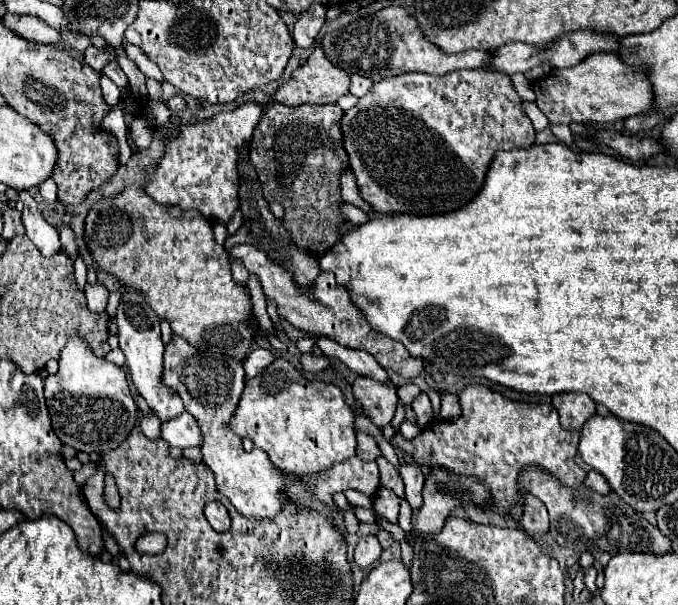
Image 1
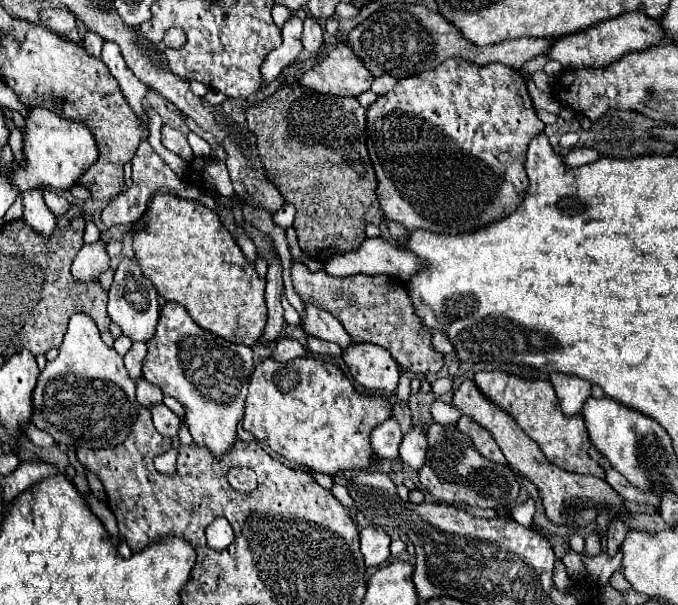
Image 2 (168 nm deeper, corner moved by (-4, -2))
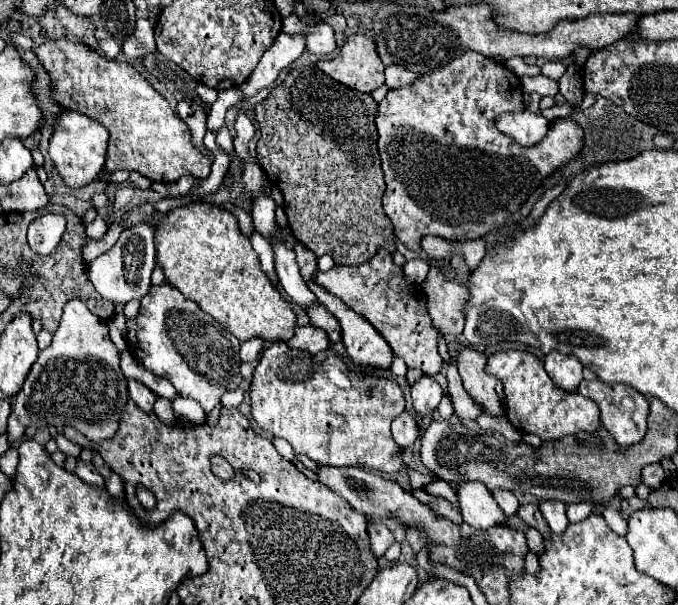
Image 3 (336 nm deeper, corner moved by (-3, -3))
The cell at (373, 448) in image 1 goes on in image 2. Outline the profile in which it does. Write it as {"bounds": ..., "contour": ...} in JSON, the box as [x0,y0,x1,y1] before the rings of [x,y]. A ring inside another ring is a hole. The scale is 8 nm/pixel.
{"bounds":[372,420,402,460],"contour":[[[386,420],[382,424],[378,424],[372,430],[372,450],[376,456],[384,458],[384,460],[396,460],[398,458],[398,446],[402,440],[402,432],[396,420]]]}

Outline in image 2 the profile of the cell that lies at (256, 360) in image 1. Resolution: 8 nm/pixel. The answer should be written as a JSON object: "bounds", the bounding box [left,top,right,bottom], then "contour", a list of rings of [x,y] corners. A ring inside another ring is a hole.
{"bounds":[272,340,306,362],"contour":[[[280,340],[276,342],[276,348],[272,350],[272,360],[278,360],[278,362],[288,362],[288,360],[294,360],[294,358],[300,358],[300,356],[306,356],[306,350],[300,342],[296,340]]]}

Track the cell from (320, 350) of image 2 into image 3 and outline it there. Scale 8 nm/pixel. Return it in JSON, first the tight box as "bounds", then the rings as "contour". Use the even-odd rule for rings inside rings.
{"bounds":[307,303,341,343],"contour":[[[315,303],[313,307],[309,307],[307,315],[309,315],[309,319],[311,319],[311,323],[315,327],[321,327],[321,329],[325,329],[329,333],[331,343],[339,343],[341,341],[341,325],[339,325],[335,315],[325,305],[317,305]]]}

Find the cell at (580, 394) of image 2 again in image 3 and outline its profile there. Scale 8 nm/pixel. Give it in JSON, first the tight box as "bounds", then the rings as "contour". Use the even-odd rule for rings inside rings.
{"bounds":[543,351,583,391],"contour":[[[549,351],[545,355],[543,363],[545,363],[545,371],[549,373],[549,377],[561,389],[575,391],[579,381],[583,379],[583,375],[581,375],[583,365],[581,365],[581,361],[575,355],[563,355],[559,351]]]}

